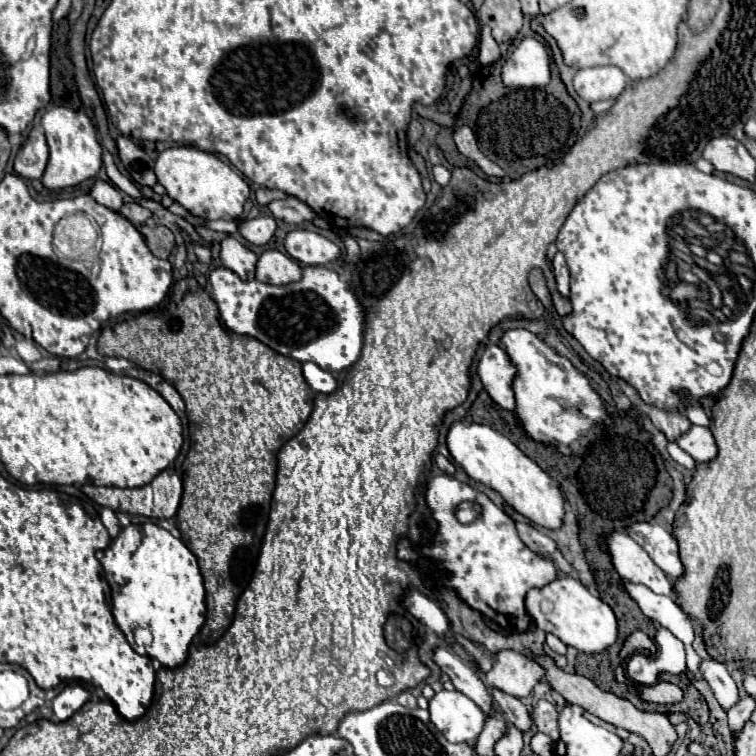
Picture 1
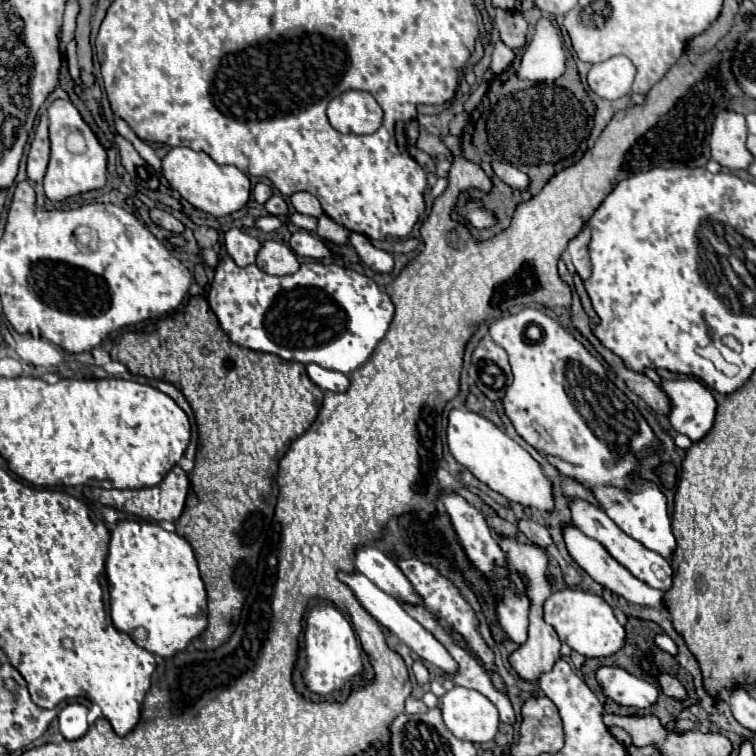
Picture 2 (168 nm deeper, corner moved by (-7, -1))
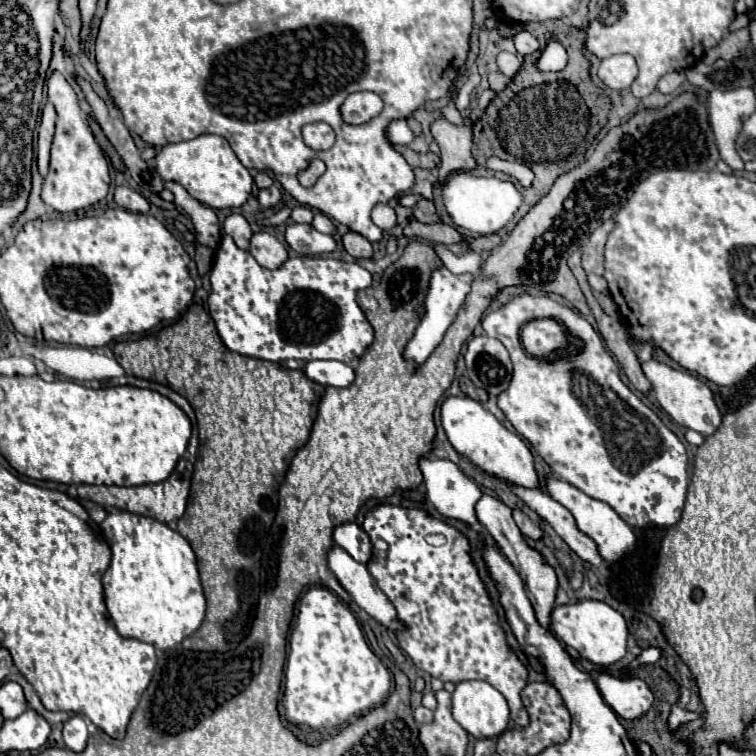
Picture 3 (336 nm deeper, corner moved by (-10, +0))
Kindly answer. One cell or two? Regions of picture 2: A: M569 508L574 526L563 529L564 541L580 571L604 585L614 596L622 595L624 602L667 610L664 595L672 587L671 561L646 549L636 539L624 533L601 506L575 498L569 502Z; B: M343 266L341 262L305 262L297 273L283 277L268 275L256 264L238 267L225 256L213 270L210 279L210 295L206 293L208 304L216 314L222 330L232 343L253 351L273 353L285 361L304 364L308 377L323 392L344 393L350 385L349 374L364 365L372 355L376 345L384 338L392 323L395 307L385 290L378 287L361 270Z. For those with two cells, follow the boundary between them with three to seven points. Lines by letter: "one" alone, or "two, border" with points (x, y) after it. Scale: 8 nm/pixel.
A: two, border (574, 526), (595, 539), (635, 576), (664, 592)
B: two, border (304, 365), (309, 362), (316, 362), (325, 368), (338, 370), (348, 376)

